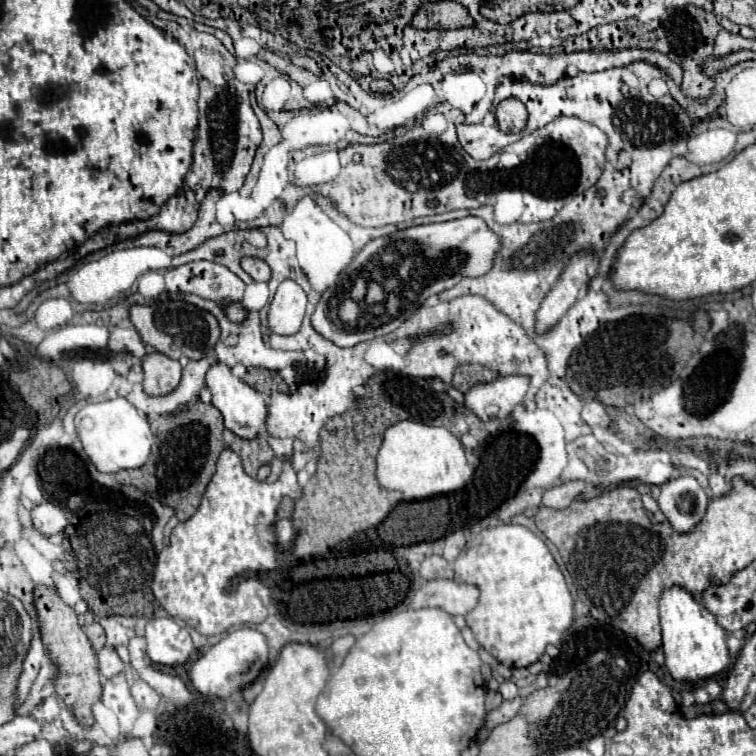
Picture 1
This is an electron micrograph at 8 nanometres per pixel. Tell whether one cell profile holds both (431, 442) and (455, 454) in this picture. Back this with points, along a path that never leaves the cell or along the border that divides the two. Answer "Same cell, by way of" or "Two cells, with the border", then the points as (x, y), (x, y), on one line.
Same cell, by way of (443, 447)

